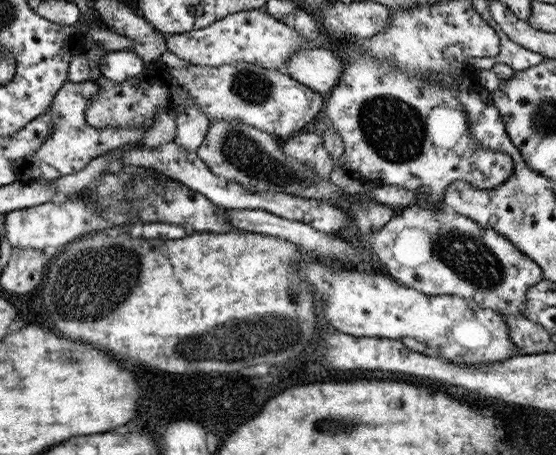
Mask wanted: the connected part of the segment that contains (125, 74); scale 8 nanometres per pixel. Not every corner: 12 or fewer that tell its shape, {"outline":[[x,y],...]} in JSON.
{"outline":[[109,51],[99,60],[101,75],[121,83],[144,70],[133,51]]}

